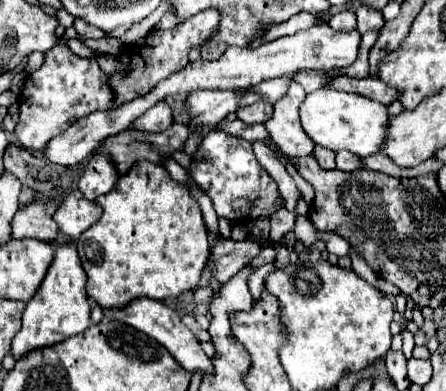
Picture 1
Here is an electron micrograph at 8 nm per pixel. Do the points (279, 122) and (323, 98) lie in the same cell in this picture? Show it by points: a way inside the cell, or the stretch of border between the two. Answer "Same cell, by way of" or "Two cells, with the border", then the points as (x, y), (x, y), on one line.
Two cells, with the border (307, 94), (300, 105), (299, 116), (302, 129), (314, 141), (315, 145)

